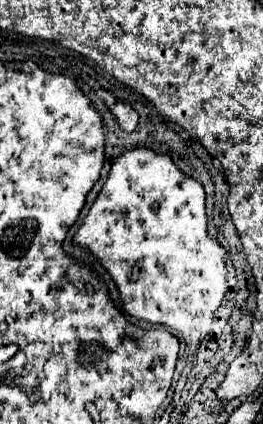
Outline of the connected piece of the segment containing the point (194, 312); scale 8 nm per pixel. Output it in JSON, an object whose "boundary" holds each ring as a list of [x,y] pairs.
{"boundary":[[[135,147],[121,153],[113,161],[97,201],[91,205],[83,225],[73,237],[73,245],[89,249],[101,261],[119,289],[125,313],[177,329],[177,333],[185,337],[189,355],[193,355],[199,343],[211,333],[213,315],[227,291],[225,249],[207,233],[203,185],[183,175],[167,153],[155,153],[147,147]]]}

